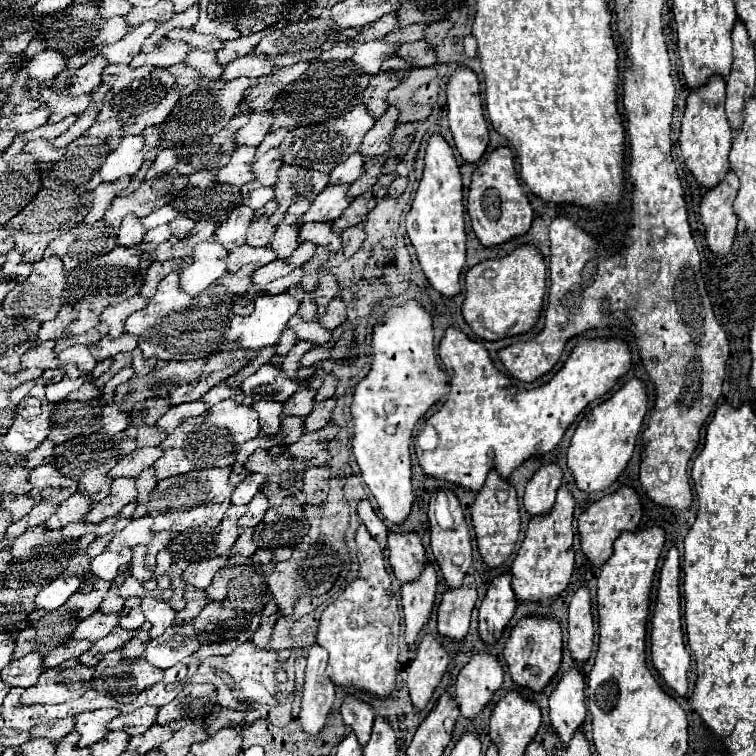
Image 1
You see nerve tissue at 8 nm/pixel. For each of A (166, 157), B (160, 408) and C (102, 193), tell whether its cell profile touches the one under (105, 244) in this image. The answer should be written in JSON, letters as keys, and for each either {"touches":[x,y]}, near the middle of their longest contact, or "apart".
{"A":"apart","B":"apart","C":{"touches":[91,223]}}

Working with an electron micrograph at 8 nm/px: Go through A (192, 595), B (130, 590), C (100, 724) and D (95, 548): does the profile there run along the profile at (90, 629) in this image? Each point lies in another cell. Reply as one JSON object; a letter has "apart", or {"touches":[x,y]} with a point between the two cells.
{"A":"apart","B":"apart","C":"apart","D":"apart"}

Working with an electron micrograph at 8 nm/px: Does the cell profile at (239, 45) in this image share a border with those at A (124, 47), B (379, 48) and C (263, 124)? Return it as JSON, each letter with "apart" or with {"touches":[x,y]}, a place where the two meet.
{"A":"apart","B":"apart","C":"apart"}

